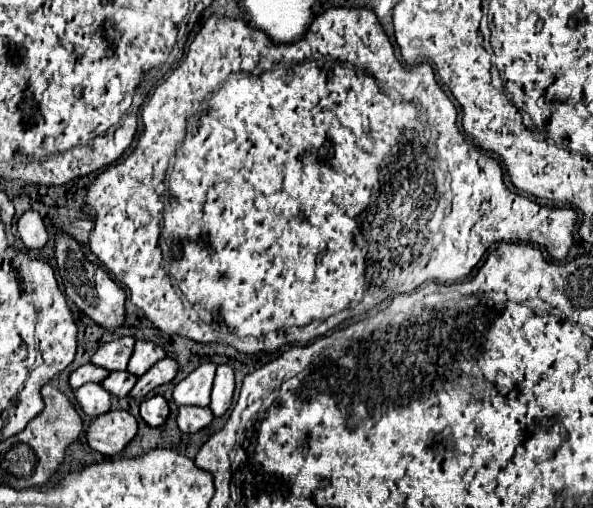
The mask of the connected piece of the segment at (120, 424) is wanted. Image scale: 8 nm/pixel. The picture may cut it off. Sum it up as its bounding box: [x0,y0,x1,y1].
[86,410,138,456]

